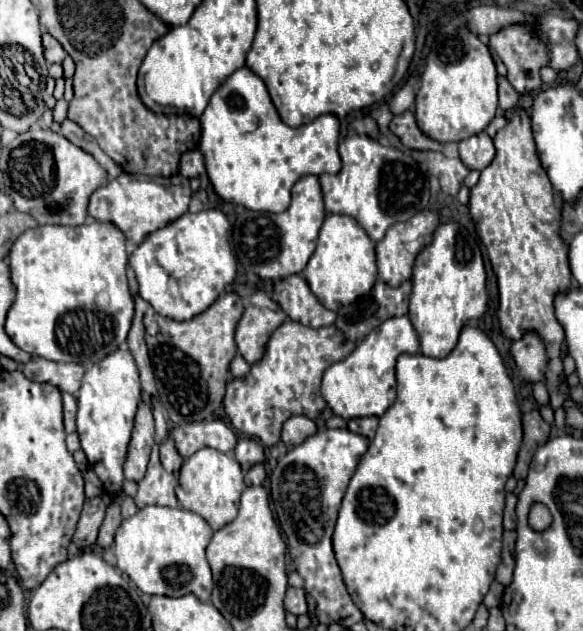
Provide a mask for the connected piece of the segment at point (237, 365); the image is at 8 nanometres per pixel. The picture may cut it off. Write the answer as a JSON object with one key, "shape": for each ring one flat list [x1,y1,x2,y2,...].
{"shape":[[236,355,234,361,232,361,230,371,232,371,232,377,236,377,236,379,238,379,238,377,246,377,248,371,250,371,250,365,248,365,240,355]]}

